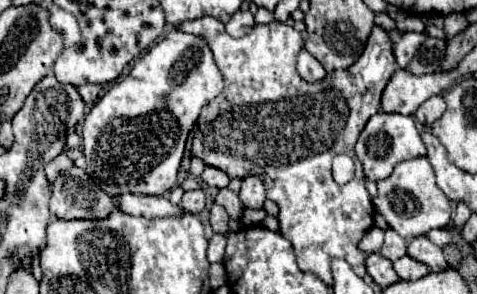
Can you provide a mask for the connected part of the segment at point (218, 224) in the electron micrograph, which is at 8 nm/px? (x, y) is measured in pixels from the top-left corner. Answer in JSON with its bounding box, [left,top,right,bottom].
[210,205,230,235]

